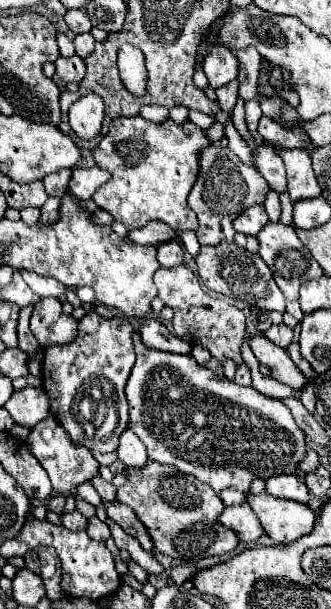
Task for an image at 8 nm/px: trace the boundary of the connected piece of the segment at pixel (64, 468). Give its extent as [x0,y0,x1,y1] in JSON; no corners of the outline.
[27,415,99,493]

